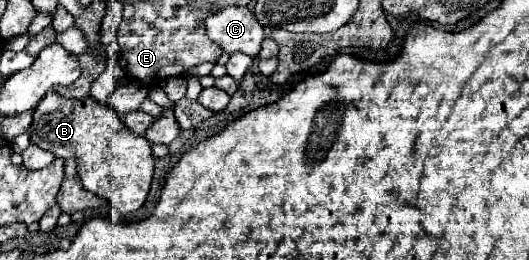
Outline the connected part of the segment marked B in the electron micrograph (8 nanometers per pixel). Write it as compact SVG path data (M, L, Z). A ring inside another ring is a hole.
M57 92L45 94L35 108L29 136L31 142L43 150L59 158L73 158L83 188L103 196L122 214L143 206L153 178L151 144L143 136L133 134L111 106L103 106L93 98L75 100L63 98Z

